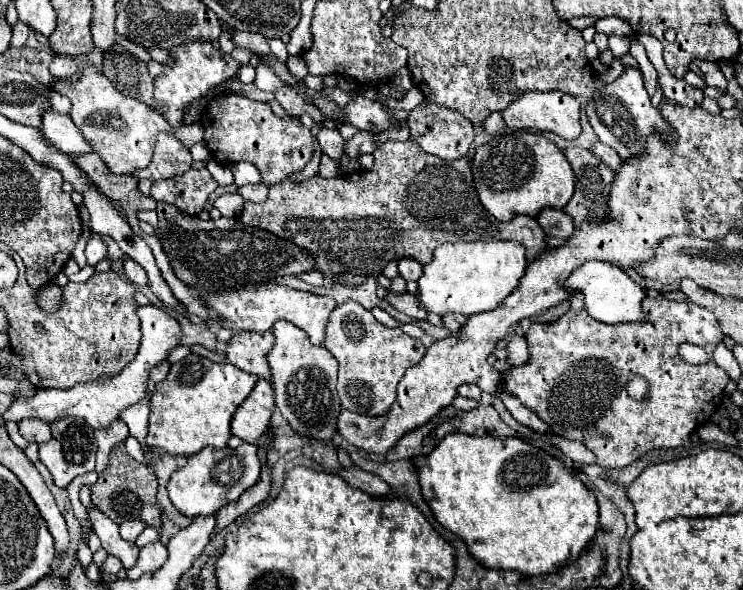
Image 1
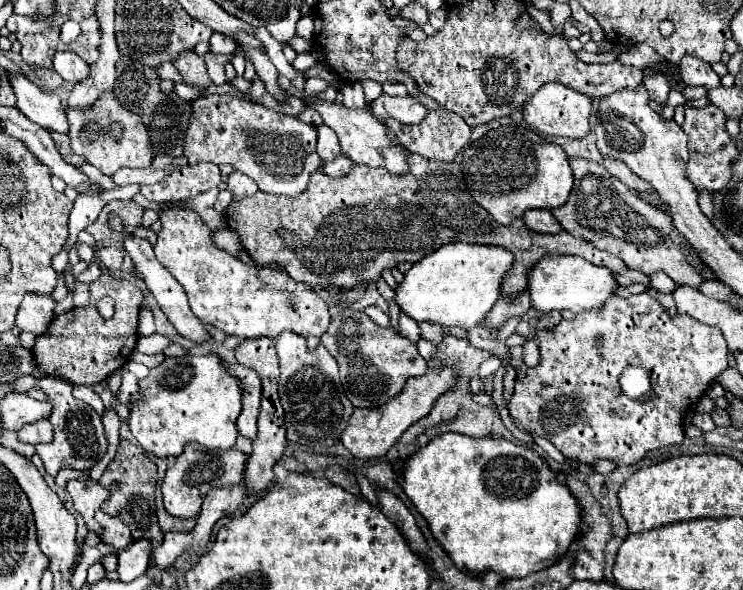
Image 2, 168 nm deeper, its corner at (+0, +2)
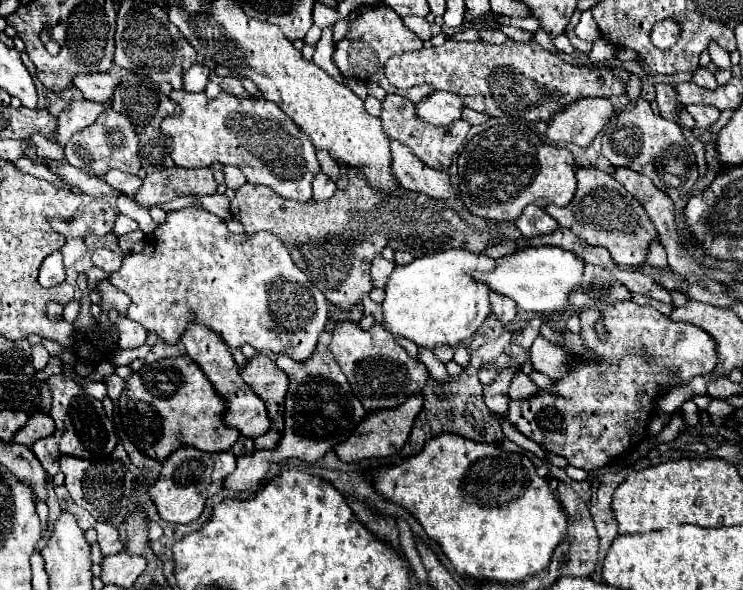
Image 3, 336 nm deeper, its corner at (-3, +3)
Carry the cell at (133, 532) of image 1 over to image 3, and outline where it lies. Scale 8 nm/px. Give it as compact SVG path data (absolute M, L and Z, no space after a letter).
M96 524L94 530L98 532L98 546L104 556L112 556L124 550L124 542L118 536L118 530L112 524Z

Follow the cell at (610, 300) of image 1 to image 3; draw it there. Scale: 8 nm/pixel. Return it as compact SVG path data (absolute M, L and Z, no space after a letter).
M558 246L526 248L498 258L494 272L474 272L474 278L488 284L490 290L512 298L526 312L560 312L568 308L568 296L582 286L584 262L572 252Z

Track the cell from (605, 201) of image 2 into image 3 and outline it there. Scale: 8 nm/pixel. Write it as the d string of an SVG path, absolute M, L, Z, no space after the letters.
M576 168L578 190L572 202L564 208L548 206L546 212L562 226L572 230L578 238L592 246L606 248L620 266L642 264L648 258L650 244L658 240L658 230L646 214L640 200L636 200L614 176L598 168Z

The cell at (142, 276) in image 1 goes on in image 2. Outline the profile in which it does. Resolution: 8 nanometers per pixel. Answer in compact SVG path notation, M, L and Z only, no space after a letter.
M97 247L97 257L99 261L109 269L109 271L117 271L123 265L123 253L117 247Z

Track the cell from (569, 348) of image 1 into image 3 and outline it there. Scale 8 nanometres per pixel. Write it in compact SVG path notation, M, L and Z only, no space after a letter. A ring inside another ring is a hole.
M620 300L610 308L604 308L602 312L586 308L580 312L580 322L582 322L580 338L584 340L584 346L596 354L596 358L590 360L578 358L578 364L570 368L566 376L554 382L556 388L554 392L538 390L530 398L510 400L508 420L524 436L532 438L548 452L564 456L568 464L590 472L606 464L612 464L616 458L638 446L648 434L648 426L654 416L654 406L658 404L658 398L676 384L688 384L694 376L704 376L712 372L718 364L718 352L714 338L706 334L706 330L690 322L674 322L656 308L638 306L632 300ZM600 316L604 318L604 326L608 330L606 342L598 340L594 332L594 324Z

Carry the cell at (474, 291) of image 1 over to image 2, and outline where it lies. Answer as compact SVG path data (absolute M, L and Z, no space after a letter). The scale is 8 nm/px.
M449 243L417 261L395 289L395 303L401 313L415 323L435 323L443 329L461 327L469 329L483 323L499 299L501 279L513 265L513 255L493 245Z

